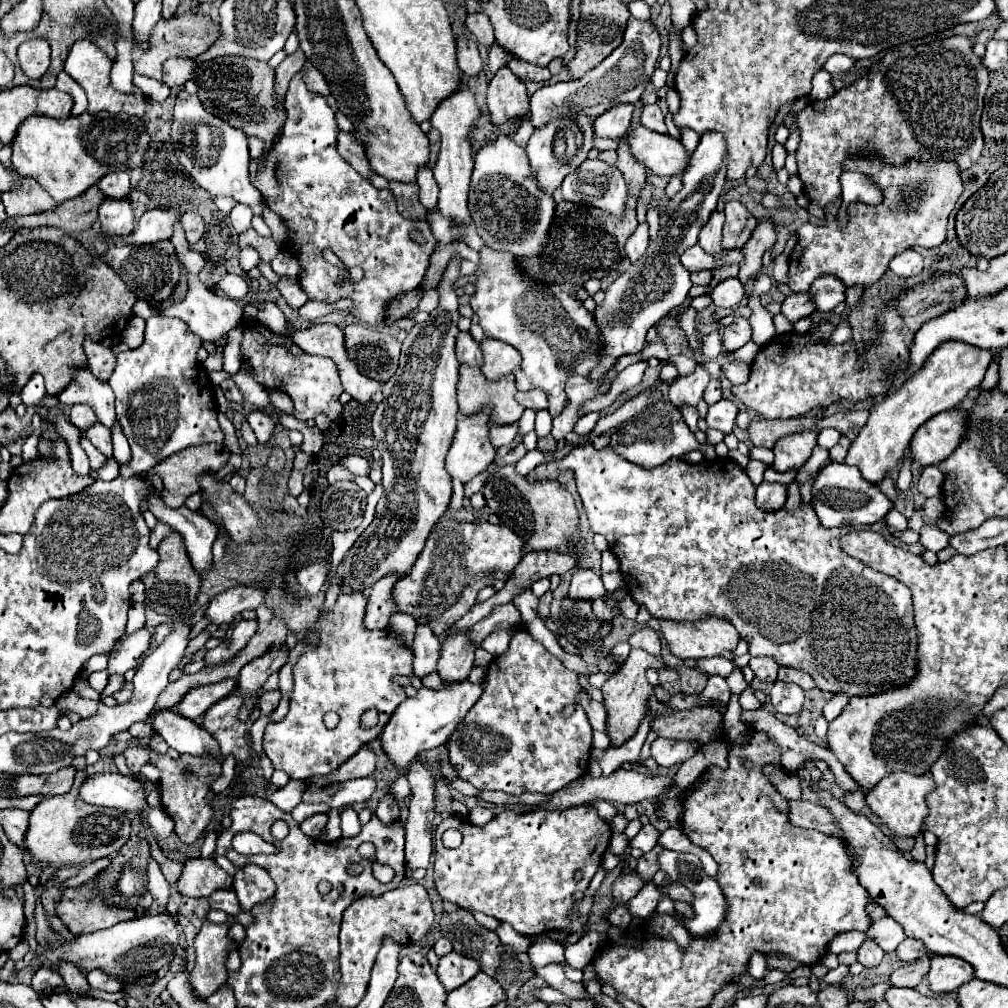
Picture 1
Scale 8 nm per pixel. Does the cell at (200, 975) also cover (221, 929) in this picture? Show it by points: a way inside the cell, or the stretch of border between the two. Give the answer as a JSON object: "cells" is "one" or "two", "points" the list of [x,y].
{"cells":"one","points":[[202,949]]}

